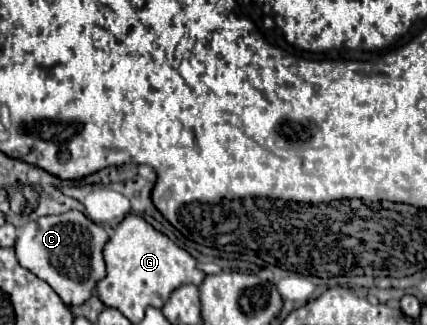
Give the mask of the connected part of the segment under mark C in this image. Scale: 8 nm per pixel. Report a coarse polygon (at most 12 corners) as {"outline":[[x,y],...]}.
{"outline":[[82,211],[30,221],[18,263],[66,305],[106,275],[110,233]]}

